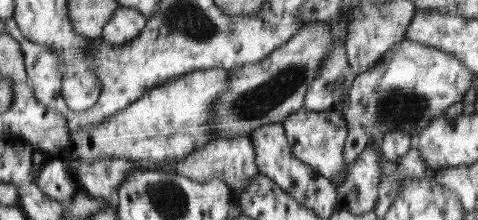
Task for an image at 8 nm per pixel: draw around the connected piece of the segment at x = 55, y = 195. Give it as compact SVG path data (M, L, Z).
M57 155L46 159L40 170L35 173L34 182L43 195L58 203L70 199L78 191L67 173L65 163Z

